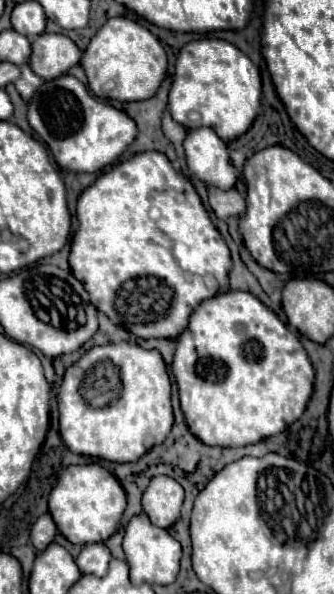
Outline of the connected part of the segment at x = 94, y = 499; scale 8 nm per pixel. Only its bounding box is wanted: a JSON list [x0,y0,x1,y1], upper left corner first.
[49,464,127,544]

